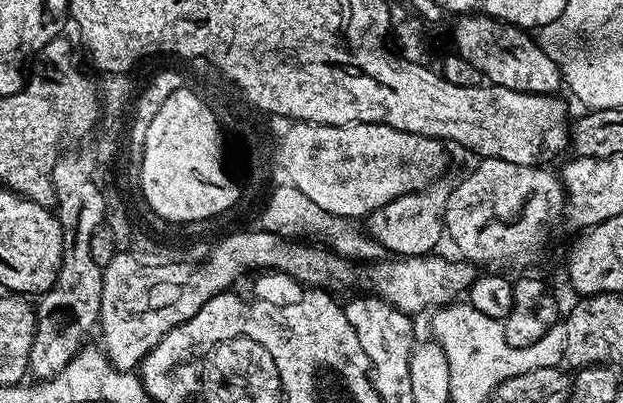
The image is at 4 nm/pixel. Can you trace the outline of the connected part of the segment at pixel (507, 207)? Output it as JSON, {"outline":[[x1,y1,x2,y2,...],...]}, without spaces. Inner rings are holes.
{"outline":[[483,158,476,164,478,166,457,187,454,185,450,189,449,198,445,201,444,233,461,253,458,255,465,260,471,256,481,256,475,246,479,232,513,214,527,200,535,186,562,186,554,171,552,174,549,170,541,170,545,168,540,165,524,166,494,158]]}

